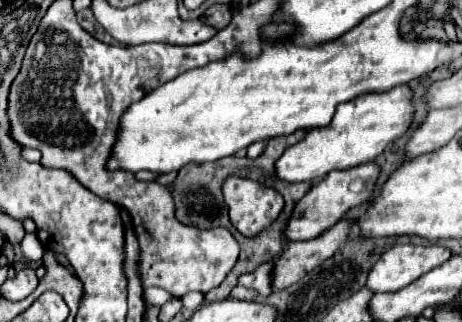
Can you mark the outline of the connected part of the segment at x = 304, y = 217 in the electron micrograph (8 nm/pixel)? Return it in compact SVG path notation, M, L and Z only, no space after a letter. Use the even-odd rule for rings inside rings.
M376 162L360 164L360 166L348 168L348 170L330 172L326 178L316 182L312 186L312 190L296 204L292 220L288 222L288 226L284 230L284 236L290 238L290 240L312 240L312 238L320 236L324 230L332 228L338 220L342 220L352 208L360 208L372 198L372 190L374 190L374 184L376 184L378 176L380 176L380 166ZM356 178L364 178L366 180L366 190L362 190L362 192L352 192L350 190L350 184Z

